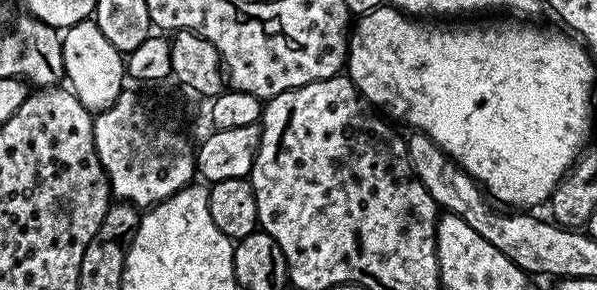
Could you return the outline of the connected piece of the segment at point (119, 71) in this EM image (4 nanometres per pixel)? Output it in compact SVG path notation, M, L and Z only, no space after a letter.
M93 19L84 22L76 22L76 26L65 29L61 33L62 53L64 54L64 80L68 85L74 97L76 97L82 105L90 109L91 113L97 114L105 110L111 102L113 102L121 92L124 91L122 80L127 79L126 61L123 53L116 50L116 46L112 46L112 42L108 42L108 38L104 38L104 34L100 31L100 26L94 23Z

